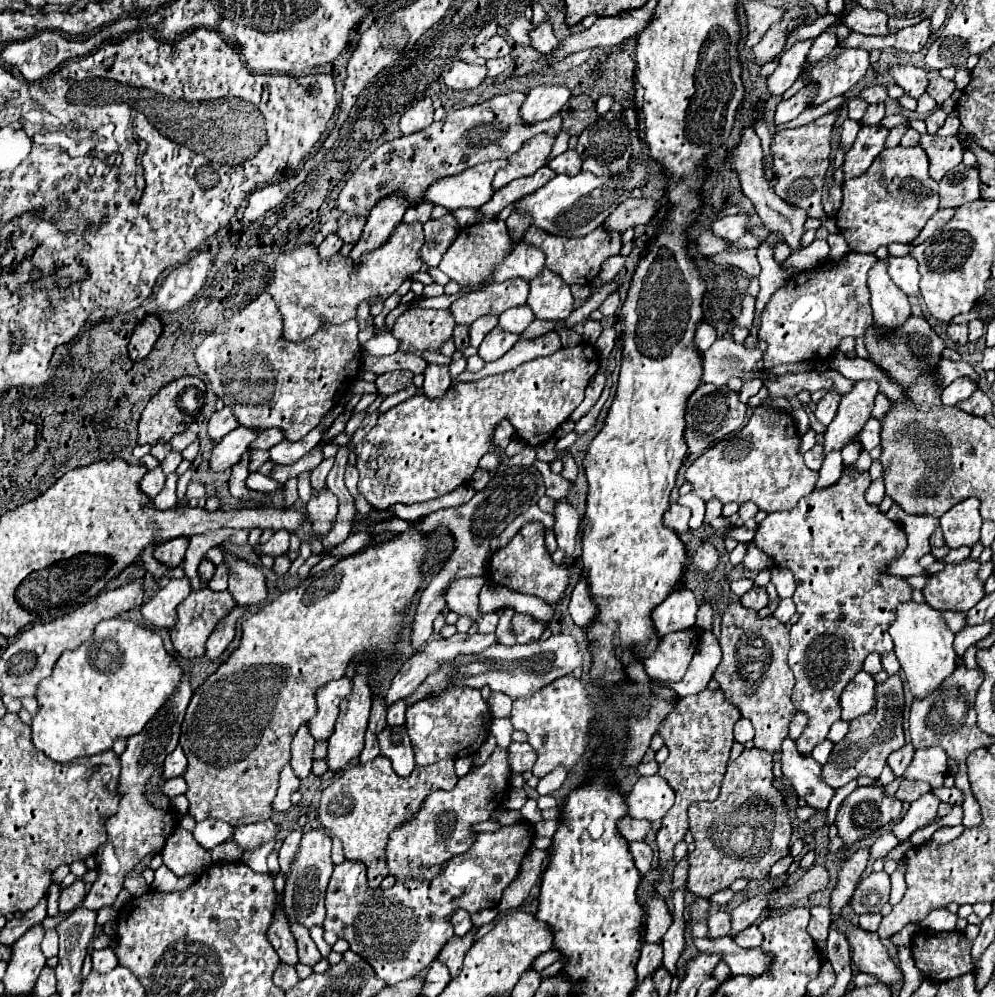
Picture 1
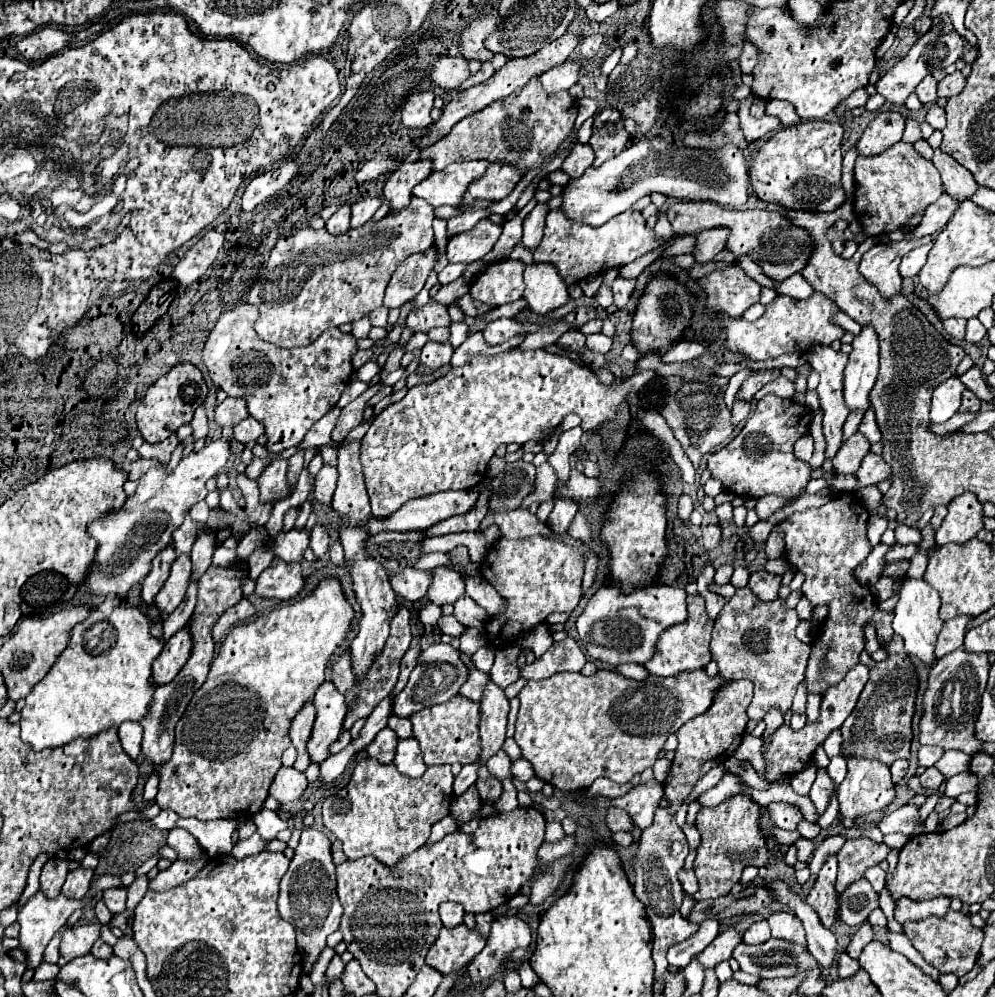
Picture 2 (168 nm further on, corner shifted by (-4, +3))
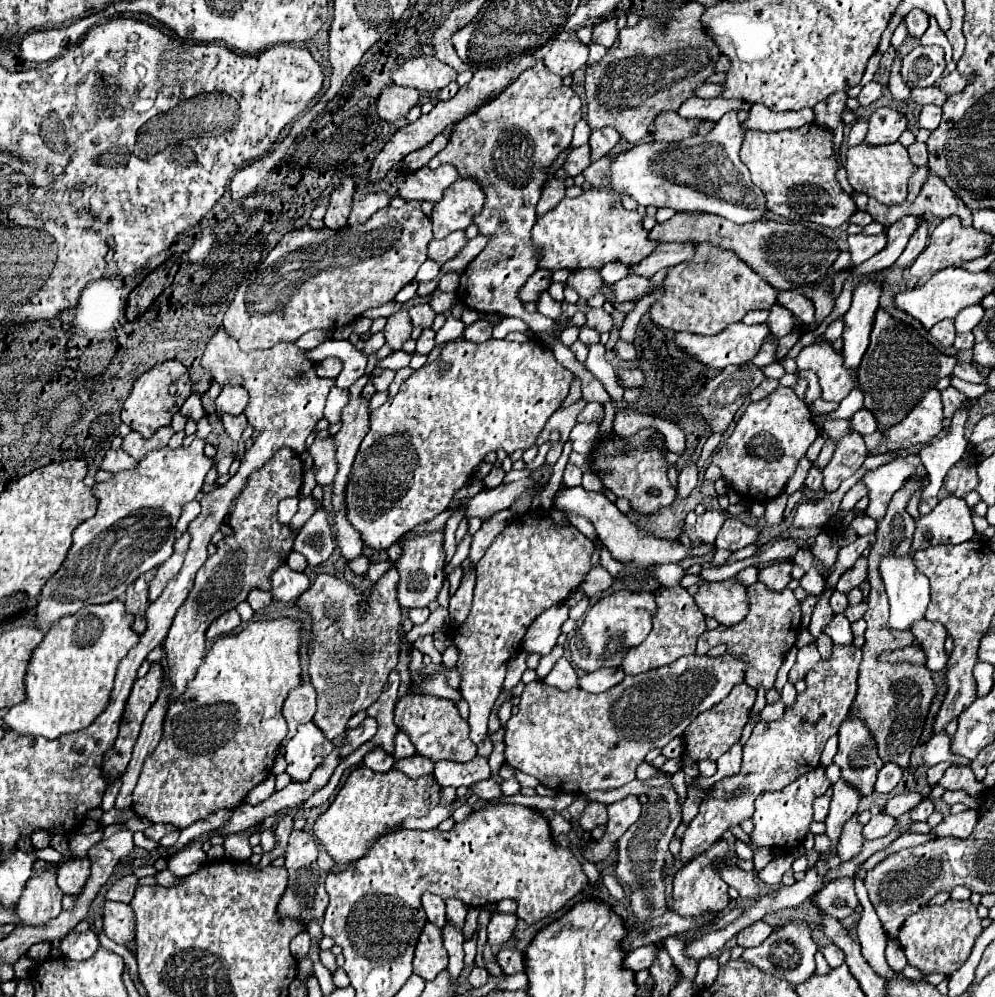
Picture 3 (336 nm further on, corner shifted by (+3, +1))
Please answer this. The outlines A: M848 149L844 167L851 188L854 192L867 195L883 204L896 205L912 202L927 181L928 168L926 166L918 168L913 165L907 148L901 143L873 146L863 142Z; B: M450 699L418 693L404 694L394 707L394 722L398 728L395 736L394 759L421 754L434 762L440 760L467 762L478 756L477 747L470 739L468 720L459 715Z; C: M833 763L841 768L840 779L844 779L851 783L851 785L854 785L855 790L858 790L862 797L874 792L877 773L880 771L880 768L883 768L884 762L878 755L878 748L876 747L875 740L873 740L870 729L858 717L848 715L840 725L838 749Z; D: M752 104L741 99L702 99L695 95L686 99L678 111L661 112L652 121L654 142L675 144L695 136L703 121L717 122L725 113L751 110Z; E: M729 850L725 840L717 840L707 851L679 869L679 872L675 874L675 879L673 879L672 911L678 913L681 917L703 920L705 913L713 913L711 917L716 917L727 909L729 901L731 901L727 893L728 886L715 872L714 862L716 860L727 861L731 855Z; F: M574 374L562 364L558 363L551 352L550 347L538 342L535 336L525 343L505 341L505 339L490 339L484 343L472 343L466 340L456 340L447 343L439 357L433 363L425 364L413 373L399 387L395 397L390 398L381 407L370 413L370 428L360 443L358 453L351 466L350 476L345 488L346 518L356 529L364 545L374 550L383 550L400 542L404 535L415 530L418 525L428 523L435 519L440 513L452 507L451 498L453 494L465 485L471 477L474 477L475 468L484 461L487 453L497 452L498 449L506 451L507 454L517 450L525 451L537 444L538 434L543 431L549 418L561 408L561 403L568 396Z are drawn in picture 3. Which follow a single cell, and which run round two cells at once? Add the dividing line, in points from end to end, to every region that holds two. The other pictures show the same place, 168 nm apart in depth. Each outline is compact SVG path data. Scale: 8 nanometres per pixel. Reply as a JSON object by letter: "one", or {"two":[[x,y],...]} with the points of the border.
{"A":{"two":[[918,168],[908,179],[906,201]]},"B":{"two":[[398,730],[400,729],[406,734],[416,748],[417,753]]},"C":"one","D":{"two":[[675,112],[680,116],[687,118],[695,117],[703,120]]},"E":"one","F":"one"}

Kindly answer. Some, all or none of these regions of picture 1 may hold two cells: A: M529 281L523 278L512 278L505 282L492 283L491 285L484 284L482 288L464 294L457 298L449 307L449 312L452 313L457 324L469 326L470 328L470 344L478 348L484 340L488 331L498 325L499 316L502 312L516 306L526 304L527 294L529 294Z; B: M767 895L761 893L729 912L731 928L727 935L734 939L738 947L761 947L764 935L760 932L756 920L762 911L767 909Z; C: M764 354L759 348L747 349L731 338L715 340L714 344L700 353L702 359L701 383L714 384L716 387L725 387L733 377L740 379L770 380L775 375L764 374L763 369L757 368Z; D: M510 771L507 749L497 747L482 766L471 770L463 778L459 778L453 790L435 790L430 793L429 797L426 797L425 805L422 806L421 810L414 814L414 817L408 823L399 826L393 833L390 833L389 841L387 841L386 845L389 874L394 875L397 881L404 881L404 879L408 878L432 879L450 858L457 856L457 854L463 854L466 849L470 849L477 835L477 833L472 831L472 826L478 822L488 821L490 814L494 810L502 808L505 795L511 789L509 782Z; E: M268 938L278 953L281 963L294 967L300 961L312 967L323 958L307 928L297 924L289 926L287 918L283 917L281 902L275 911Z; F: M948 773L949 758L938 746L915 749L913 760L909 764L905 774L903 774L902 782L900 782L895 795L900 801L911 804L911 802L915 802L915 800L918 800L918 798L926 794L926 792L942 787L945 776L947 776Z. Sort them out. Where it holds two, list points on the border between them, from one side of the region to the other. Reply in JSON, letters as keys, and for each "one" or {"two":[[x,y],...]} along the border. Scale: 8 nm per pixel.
{"A":{"two":[[498,317],[494,313],[481,315],[470,326]]},"B":{"two":[[756,923],[748,925],[733,938]]},"C":"one","D":"one","E":{"two":[[290,926],[289,930],[296,943],[296,954],[299,960]]},"F":{"two":[[902,779],[922,780],[932,789]]}}

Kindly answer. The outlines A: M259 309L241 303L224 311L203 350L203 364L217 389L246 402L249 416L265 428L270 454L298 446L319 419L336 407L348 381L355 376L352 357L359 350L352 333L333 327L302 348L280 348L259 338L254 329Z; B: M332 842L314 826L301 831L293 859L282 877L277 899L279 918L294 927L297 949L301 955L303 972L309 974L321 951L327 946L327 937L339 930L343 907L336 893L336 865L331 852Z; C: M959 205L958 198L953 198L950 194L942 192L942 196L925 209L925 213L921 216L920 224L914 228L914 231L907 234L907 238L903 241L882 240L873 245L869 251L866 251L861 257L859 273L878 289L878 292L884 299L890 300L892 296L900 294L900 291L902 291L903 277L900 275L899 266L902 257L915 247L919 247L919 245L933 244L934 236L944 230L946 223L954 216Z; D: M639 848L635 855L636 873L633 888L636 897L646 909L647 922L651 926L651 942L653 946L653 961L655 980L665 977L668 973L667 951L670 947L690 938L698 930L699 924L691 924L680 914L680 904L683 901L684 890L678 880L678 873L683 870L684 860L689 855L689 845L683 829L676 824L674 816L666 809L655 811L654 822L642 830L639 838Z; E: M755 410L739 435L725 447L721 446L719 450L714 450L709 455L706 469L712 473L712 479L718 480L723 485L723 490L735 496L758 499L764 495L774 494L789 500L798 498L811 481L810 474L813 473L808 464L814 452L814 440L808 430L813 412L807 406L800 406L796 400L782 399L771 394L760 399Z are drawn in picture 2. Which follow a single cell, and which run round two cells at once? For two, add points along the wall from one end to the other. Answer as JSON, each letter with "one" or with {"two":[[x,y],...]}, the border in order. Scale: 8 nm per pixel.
{"A":"one","B":"one","C":{"two":[[933,237],[930,234],[926,234],[923,237],[906,238]]},"D":"one","E":{"two":[[808,433],[804,434],[792,447],[793,454],[807,462]]}}

